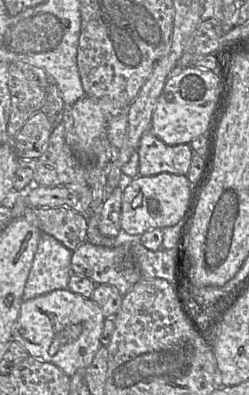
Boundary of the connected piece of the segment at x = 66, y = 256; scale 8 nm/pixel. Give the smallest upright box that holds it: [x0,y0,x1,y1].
[23,233,72,301]

